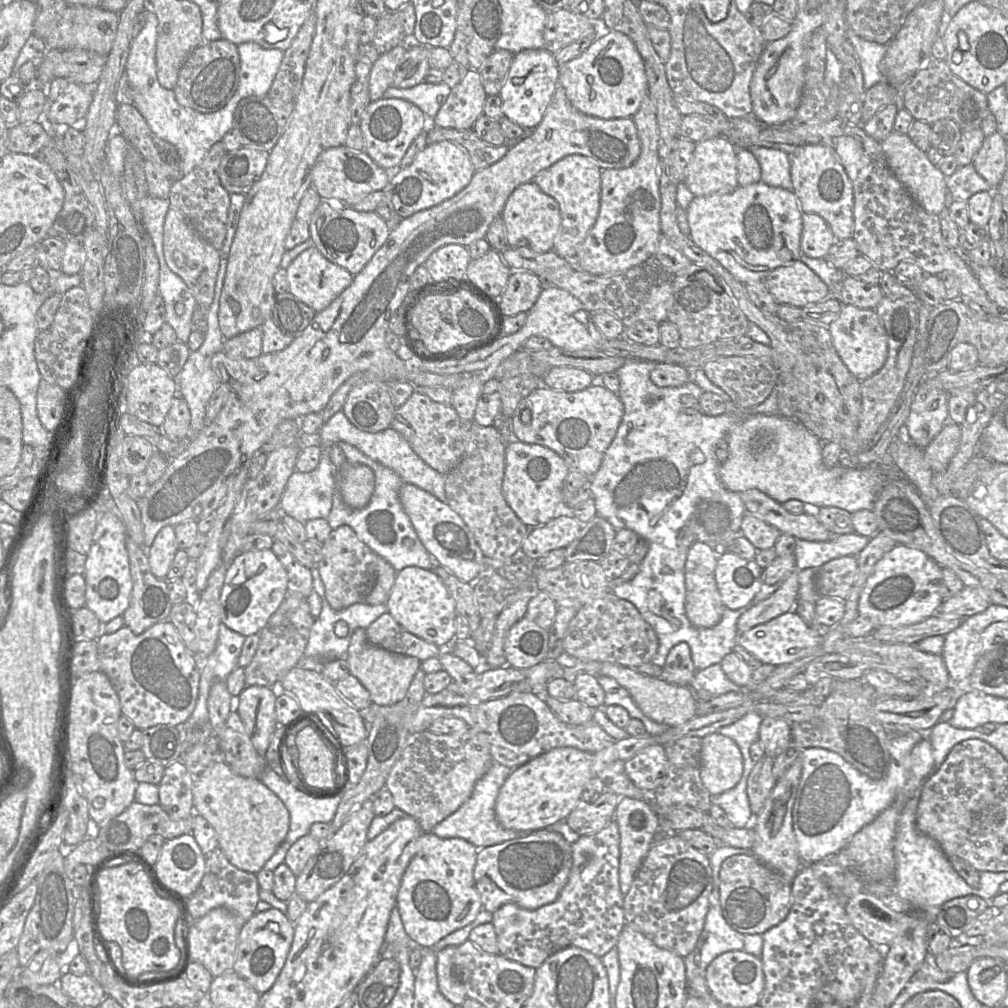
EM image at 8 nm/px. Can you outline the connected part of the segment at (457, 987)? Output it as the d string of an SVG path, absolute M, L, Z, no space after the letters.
M447 946L436 953L438 988L442 995L454 1005L461 1006L467 998L464 985L453 973L453 956L457 946Z

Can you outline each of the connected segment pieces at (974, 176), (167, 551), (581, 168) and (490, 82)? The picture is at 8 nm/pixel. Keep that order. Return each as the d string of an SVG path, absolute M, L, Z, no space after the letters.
M970 163L958 169L946 177L946 186L952 195L954 201L965 201L977 192L989 191L993 193L994 188L991 187L975 170Z
M174 526L162 527L147 549L150 569L157 578L166 578L177 550Z
M571 154L541 171L533 179L534 183L559 205L561 226L553 250L565 259L575 259L579 246L596 222L601 197L601 172L602 169L592 159Z
M504 49L494 50L479 70L483 88L487 94L499 95L505 83L514 55Z

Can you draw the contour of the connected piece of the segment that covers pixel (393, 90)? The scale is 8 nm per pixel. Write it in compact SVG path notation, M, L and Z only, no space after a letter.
M423 81L412 88L389 87L383 98L398 98L407 100L420 108L427 116L435 118L442 105L446 102L451 88L441 82L431 84Z

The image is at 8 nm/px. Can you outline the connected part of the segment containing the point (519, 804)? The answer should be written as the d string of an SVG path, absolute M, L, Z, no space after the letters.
M761 701L755 705L741 705L705 716L695 716L681 725L669 727L667 731L659 735L644 733L636 737L628 736L596 753L585 752L573 747L553 748L512 770L496 798L496 818L500 825L506 829L521 832L545 829L556 822L565 821L581 799L581 793L586 783L592 777L597 777L597 773L613 761L629 760L641 749L650 745L665 745L670 741L688 736L704 738L711 733L717 733L721 727L736 722L750 712L762 717L781 718L789 723L797 723L810 720L819 706L813 704L775 704Z

